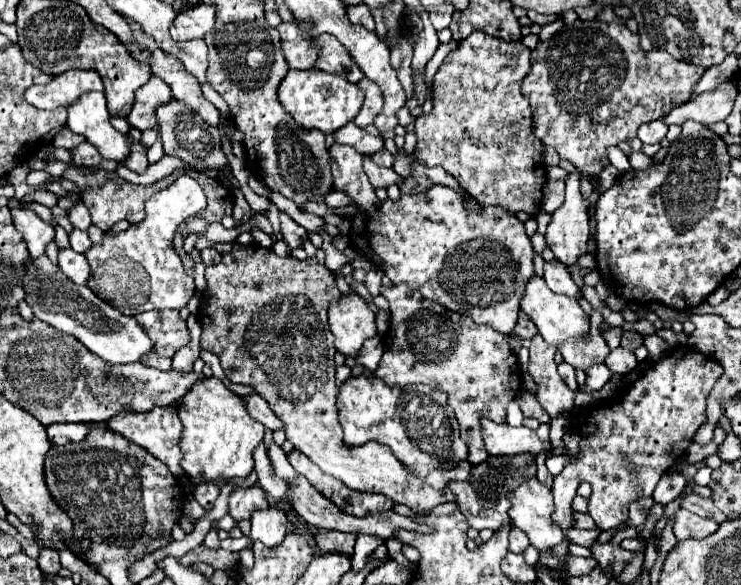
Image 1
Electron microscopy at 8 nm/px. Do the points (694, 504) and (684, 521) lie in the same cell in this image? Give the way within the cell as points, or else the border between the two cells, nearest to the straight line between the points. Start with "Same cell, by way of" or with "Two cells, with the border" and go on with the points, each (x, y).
Two cells, with the border (681, 508), (700, 517), (712, 518), (720, 525)

